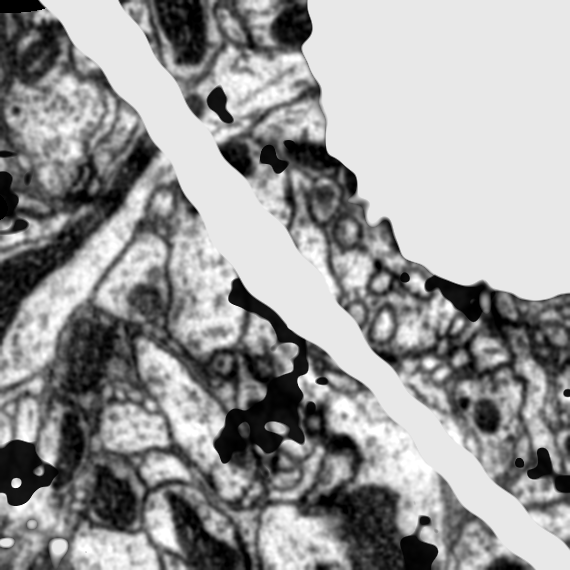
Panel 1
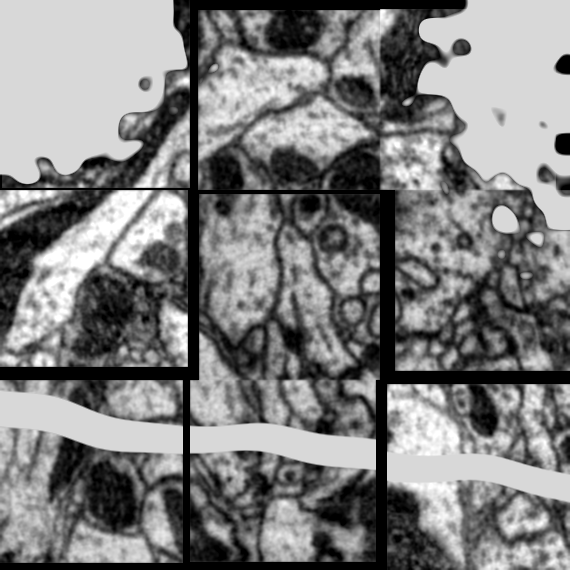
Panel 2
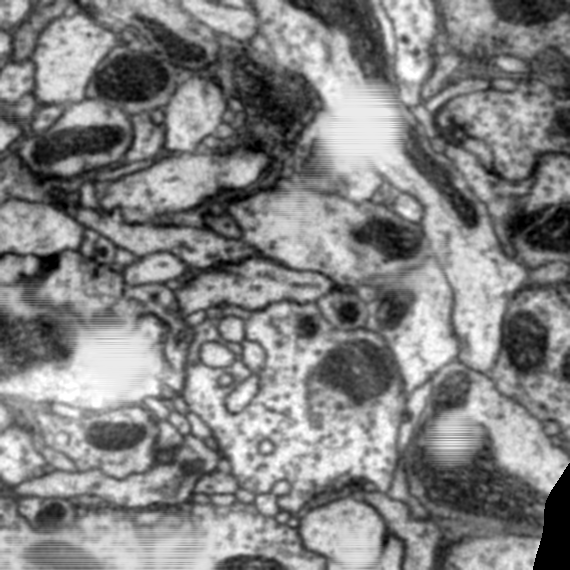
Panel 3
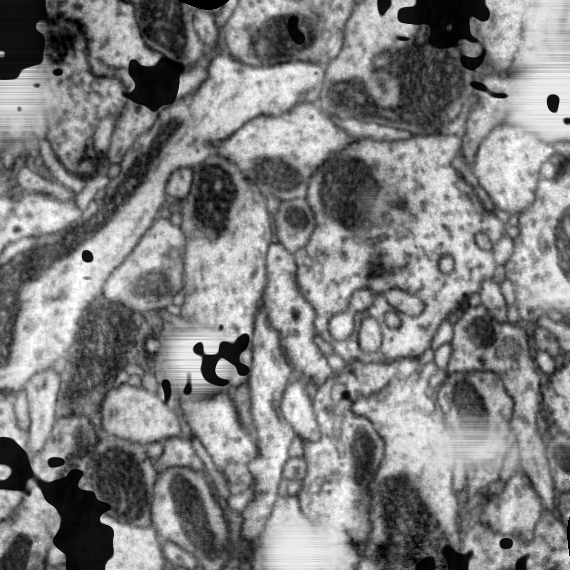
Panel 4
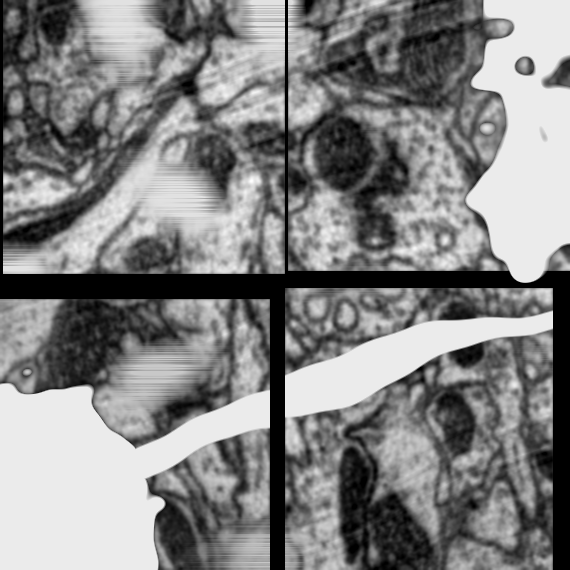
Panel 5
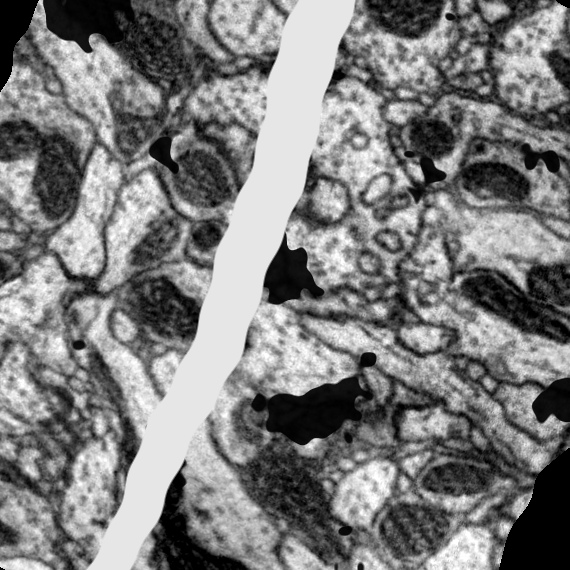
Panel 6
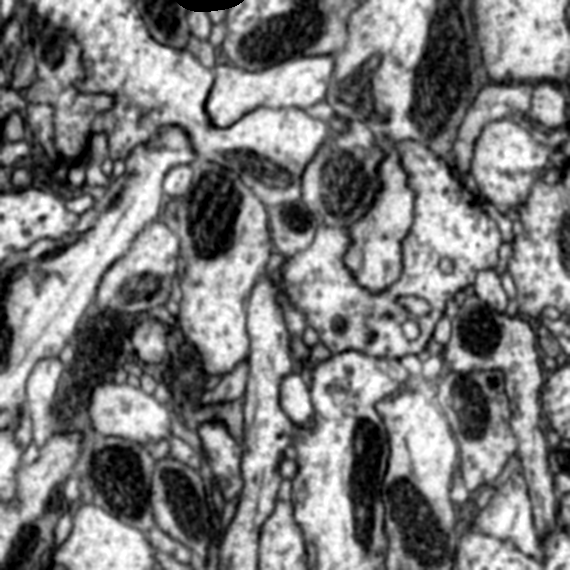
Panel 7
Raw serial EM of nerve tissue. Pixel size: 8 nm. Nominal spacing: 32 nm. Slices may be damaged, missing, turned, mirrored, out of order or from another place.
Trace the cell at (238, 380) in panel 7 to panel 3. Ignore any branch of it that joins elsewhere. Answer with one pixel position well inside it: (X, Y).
(226, 227)

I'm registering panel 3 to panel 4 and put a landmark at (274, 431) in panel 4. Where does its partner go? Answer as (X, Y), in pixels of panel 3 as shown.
(146, 239)

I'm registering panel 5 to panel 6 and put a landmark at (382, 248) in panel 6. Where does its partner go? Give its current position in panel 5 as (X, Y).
(335, 311)

